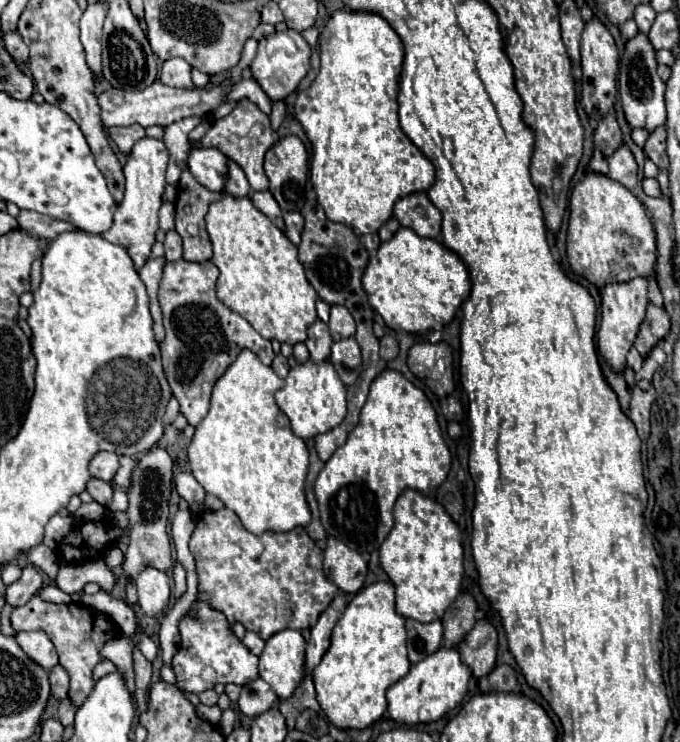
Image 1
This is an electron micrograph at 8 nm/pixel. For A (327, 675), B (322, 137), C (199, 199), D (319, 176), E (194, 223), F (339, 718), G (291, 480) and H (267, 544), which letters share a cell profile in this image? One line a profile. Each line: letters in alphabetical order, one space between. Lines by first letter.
A F
B D
C E
G
H

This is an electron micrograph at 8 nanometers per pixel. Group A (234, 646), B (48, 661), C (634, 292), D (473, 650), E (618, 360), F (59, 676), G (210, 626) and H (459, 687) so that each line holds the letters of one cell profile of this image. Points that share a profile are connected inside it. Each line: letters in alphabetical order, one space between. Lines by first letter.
A G
B
C E
D
F
H

